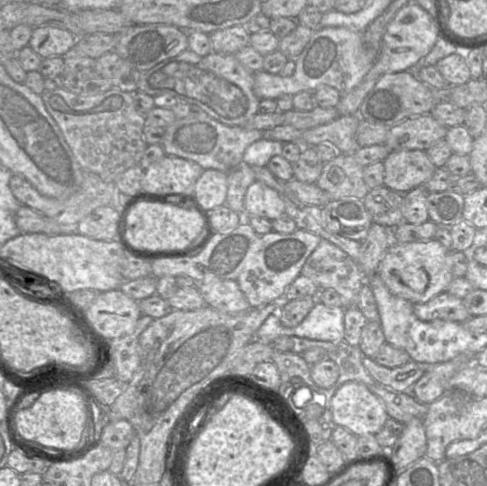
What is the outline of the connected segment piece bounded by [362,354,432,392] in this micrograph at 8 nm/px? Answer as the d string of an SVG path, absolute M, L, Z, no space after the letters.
M363 354L363 365L368 373L384 386L390 386L398 392L410 391L412 386L423 376L429 363L417 363L410 360L403 366L388 368L376 363Z

